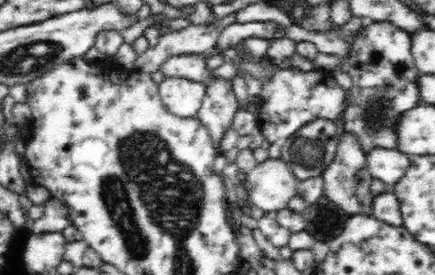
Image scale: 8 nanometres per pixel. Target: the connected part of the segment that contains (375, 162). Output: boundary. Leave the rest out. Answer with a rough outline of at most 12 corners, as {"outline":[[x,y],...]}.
{"outline":[[394,148],[364,150],[365,170],[390,187],[408,156]]}

